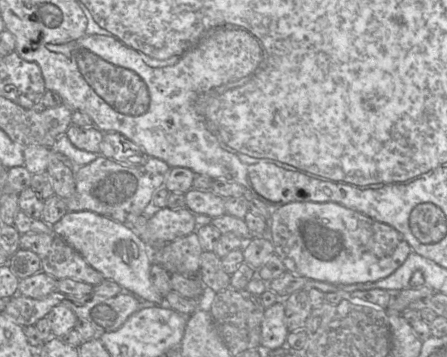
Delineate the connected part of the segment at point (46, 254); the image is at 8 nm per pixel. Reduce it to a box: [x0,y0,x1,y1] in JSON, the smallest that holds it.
[19,233,105,286]

